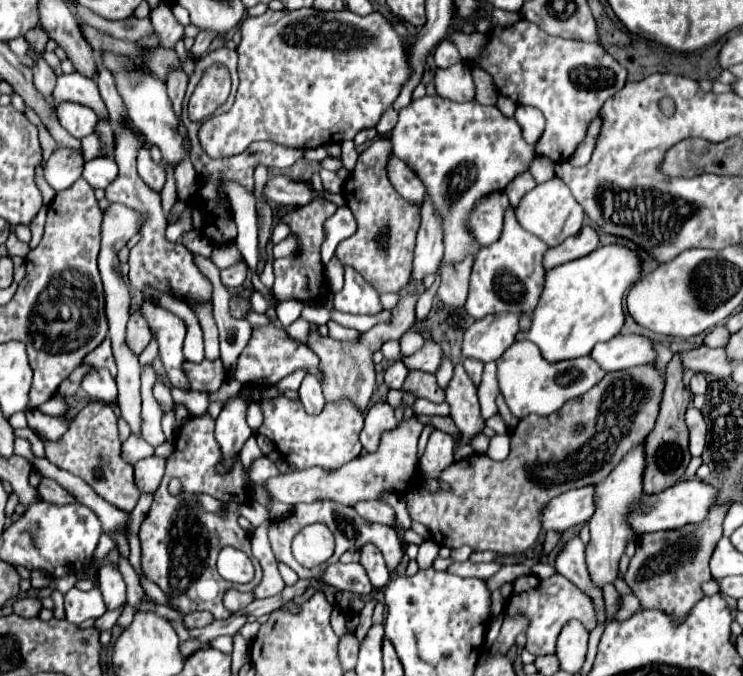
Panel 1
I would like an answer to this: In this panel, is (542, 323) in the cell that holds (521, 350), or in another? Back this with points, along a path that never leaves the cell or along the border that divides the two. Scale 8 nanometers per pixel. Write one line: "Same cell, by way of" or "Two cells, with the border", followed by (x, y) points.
Two cells, with the border (516, 340), (531, 340), (539, 347), (543, 357), (551, 363), (588, 356)

